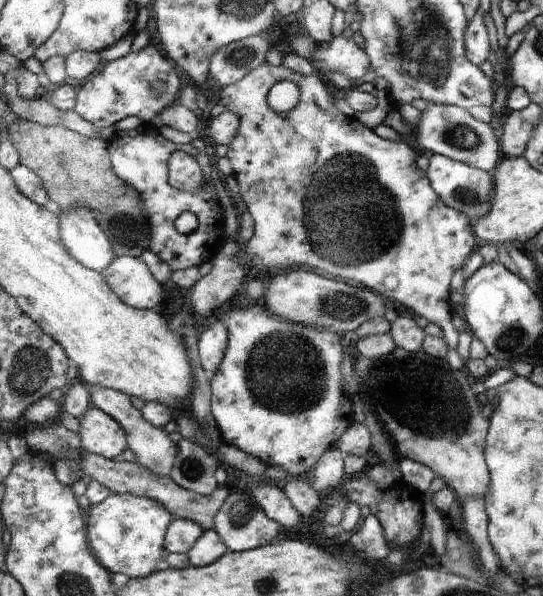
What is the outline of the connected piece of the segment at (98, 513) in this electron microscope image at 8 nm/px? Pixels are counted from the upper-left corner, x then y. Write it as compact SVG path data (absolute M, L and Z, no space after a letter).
M110 493L110 495L99 504L89 508L88 540L91 542L93 552L109 572L127 574L129 578L147 578L155 572L157 560L163 556L163 536L168 530L173 515L159 501L149 497L138 497L131 493Z

